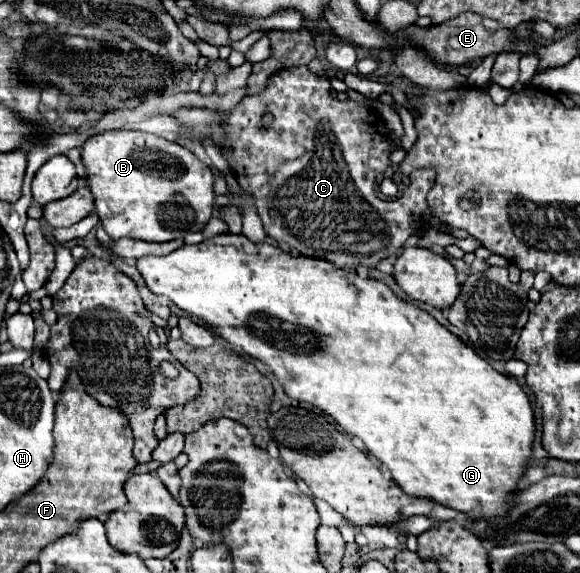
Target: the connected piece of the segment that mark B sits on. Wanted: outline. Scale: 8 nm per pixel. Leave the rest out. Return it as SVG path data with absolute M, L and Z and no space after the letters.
M110 130L88 138L82 146L86 182L94 194L94 210L112 240L134 238L144 242L170 242L188 232L200 232L212 216L214 174L194 152L178 142L136 130Z

